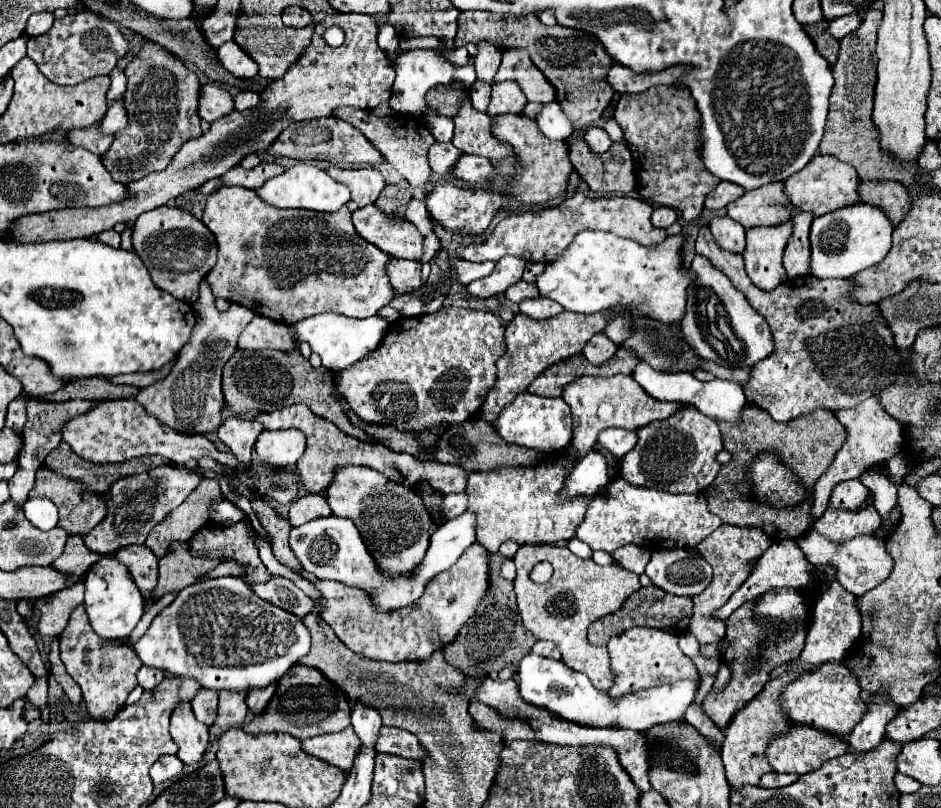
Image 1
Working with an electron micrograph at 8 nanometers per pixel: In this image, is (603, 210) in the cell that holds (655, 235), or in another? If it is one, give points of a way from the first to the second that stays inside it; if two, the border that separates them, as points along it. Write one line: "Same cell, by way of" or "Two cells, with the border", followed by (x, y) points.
Same cell, by way of (635, 231), (621, 215)

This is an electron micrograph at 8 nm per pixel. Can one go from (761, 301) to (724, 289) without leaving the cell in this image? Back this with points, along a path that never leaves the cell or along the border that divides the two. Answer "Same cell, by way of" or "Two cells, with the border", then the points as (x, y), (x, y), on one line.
Two cells, with the border (703, 256), (709, 260), (709, 263), (714, 268), (728, 276), (732, 284), (747, 296), (752, 308), (767, 321), (774, 339)

